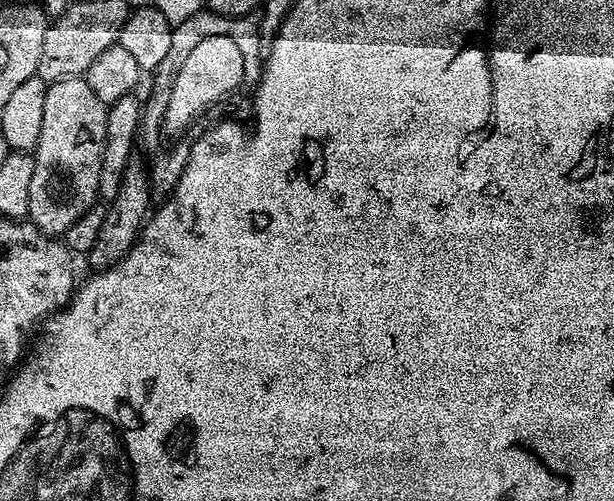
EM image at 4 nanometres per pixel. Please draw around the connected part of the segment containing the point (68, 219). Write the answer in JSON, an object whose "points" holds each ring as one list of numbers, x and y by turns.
{"points":[[84,76,68,77,49,85,47,100,43,103,43,127,39,143,33,153,35,175,31,178,31,207,28,220,50,235,64,235,99,198,99,167,103,163,103,147,107,139,107,107,91,91]]}

